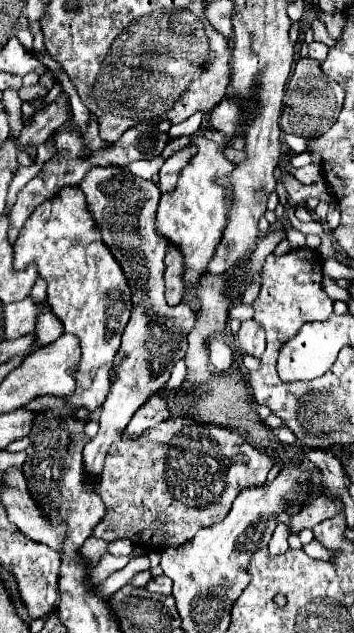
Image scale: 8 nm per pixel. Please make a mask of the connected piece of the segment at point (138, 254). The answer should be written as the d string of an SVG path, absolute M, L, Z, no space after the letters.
M92 167L78 187L86 195L90 215L94 215L96 225L100 227L102 241L106 241L108 249L114 253L114 259L122 265L122 271L126 273L126 279L130 281L130 291L132 291L132 317L130 317L126 331L122 335L120 353L114 357L114 365L112 365L114 379L110 383L108 397L106 397L102 411L100 411L100 431L84 447L86 471L92 473L92 477L100 479L100 473L104 467L104 457L106 457L112 441L120 439L122 431L126 429L132 415L140 409L140 405L150 395L154 395L158 389L162 389L166 385L166 381L170 379L172 367L180 361L178 349L186 349L186 335L194 327L194 311L186 305L170 307L164 299L164 255L166 255L168 243L156 233L156 225L154 225L156 223L156 209L158 209L158 201L160 201L160 189L152 181L136 177L136 175L128 173L126 169L118 169L118 167Z

